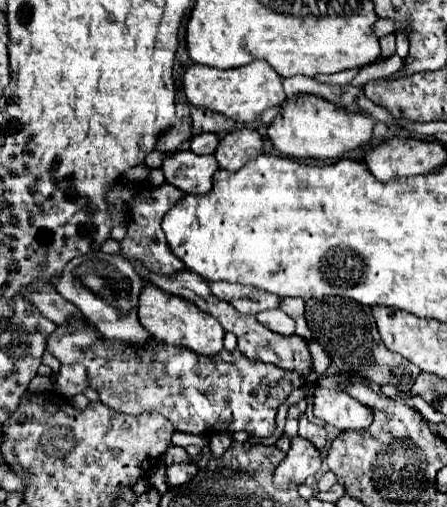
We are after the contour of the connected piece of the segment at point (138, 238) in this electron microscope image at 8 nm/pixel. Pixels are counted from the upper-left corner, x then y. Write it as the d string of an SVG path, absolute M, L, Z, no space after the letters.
M163 183L161 187L141 187L139 193L131 201L131 219L127 225L127 235L121 241L121 255L127 259L139 259L147 269L155 273L173 273L177 271L177 257L169 251L169 245L165 241L163 229L161 229L161 215L169 207L175 205L177 199L181 199L183 191L177 189L175 185Z

